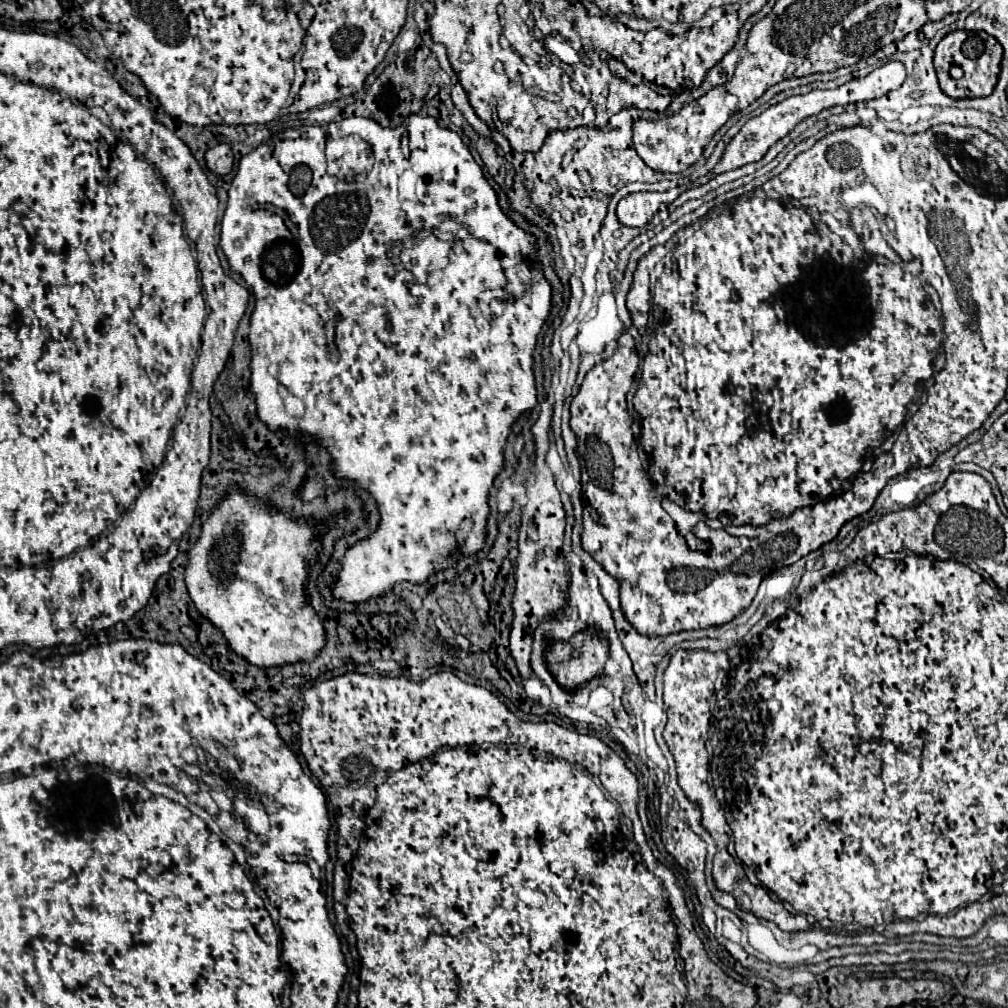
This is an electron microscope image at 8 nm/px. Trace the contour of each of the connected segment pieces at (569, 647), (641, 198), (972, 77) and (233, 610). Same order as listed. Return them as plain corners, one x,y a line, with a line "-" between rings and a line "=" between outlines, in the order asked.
591,628
575,634
569,642
549,642
545,652
553,676
567,690
575,690
579,684
603,674
607,656
607,642
=
637,192
623,198
617,206
617,218
625,226
643,228
659,210
661,196
657,192
=
955,30
949,32
935,50
935,70
941,84
941,90
951,98
979,98
989,96
997,84
1001,72
1003,48
987,32
969,32
=
231,490
203,524
197,544
189,550
185,584
195,608
225,634
231,648
259,668
281,666
285,662
309,662
325,646
323,620
305,600
305,560
313,558
315,536
323,524
295,522
273,506
263,506
243,490

